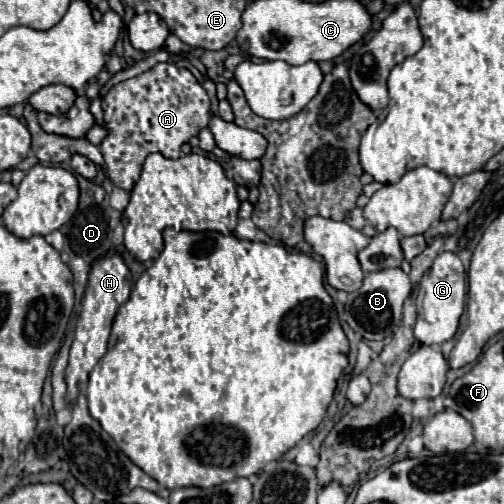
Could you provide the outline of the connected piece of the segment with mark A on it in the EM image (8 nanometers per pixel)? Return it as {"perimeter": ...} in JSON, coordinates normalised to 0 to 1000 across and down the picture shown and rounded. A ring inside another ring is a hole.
{"perimeter":[[[339,123],[308,127],[280,151],[228,167],[200,206],[208,230],[204,250],[216,266],[196,294],[212,321],[220,361],[248,381],[260,381],[264,365],[276,357],[292,306],[319,302],[327,313],[355,313],[359,286],[391,270],[419,234],[419,206],[403,171],[371,135],[351,135]]]}

